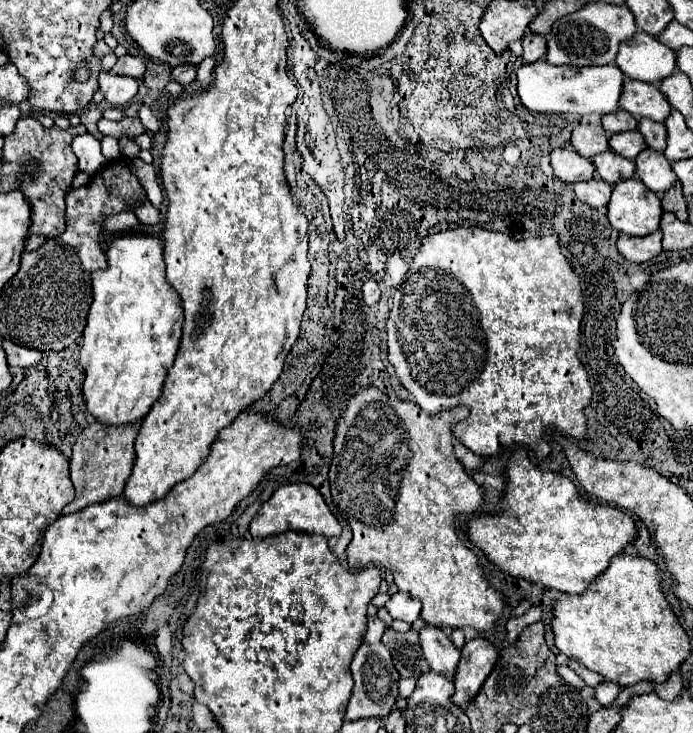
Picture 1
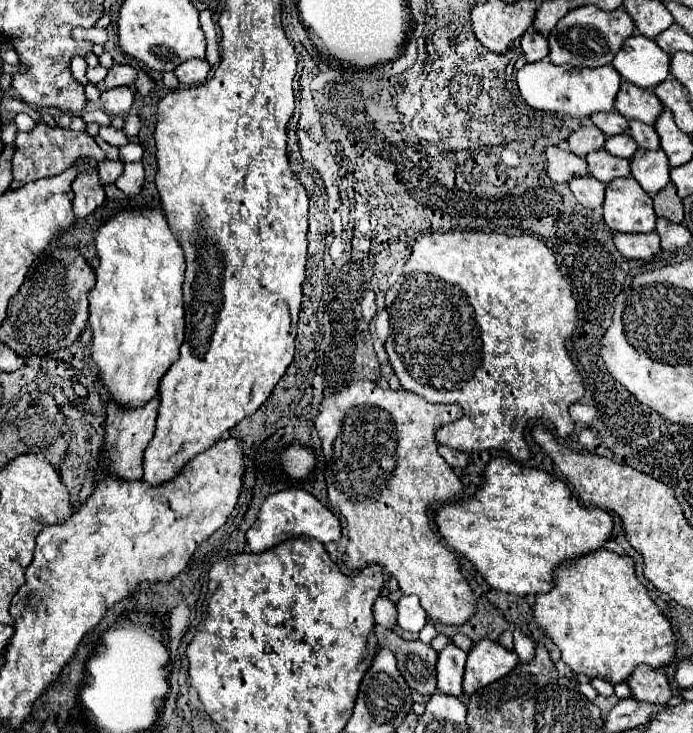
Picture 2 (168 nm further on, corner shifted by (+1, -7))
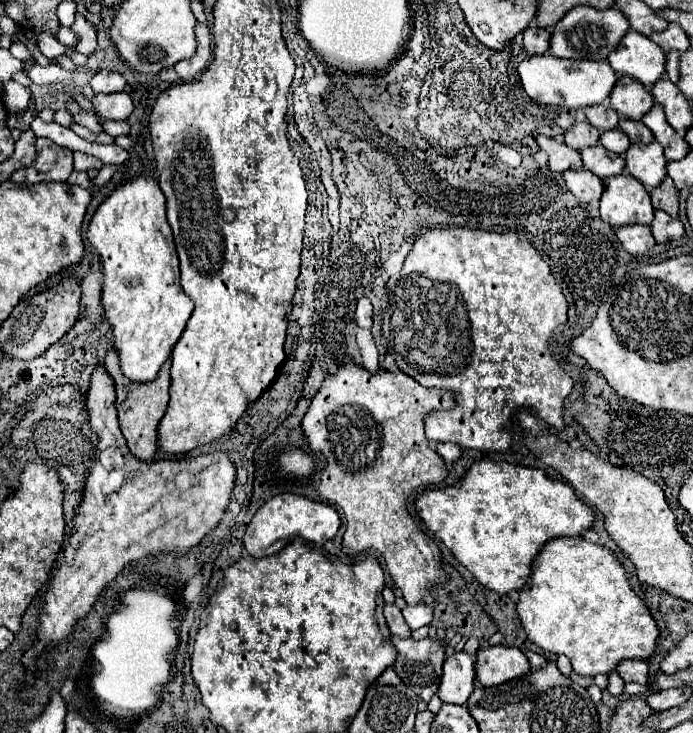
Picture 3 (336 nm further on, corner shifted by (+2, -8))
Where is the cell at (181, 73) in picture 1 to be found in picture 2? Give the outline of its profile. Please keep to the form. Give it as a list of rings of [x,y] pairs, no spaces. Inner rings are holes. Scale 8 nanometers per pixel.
[[[192,59],[192,61],[184,61],[182,65],[178,65],[174,73],[182,85],[196,85],[196,83],[206,81],[210,69],[212,67],[206,59]]]

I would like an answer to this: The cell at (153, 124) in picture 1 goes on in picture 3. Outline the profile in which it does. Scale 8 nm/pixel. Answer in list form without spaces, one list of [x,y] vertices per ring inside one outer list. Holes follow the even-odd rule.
[[[105,120],[103,132],[111,136],[123,136],[123,134],[129,134],[129,124],[125,120]]]

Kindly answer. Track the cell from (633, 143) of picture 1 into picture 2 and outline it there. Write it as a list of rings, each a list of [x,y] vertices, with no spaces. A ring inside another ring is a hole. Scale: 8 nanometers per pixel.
[[[624,133],[624,135],[614,135],[614,137],[608,137],[608,139],[606,139],[604,149],[606,149],[608,153],[616,155],[616,157],[630,159],[638,147],[636,147],[636,141],[634,141],[628,133]]]

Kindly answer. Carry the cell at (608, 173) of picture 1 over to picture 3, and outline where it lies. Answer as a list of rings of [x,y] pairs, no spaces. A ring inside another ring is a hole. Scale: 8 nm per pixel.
[[[601,144],[593,148],[583,148],[581,158],[583,158],[583,166],[599,178],[617,176],[617,174],[623,174],[625,170],[625,158],[621,154],[613,154],[605,150]]]

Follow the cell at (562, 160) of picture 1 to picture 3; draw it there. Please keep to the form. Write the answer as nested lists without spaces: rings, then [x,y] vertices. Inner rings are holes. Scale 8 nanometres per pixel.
[[[539,136],[537,138],[537,144],[541,150],[547,152],[549,156],[549,170],[551,172],[567,172],[567,170],[579,170],[583,168],[583,162],[581,162],[581,154],[553,138],[547,138],[547,136]]]

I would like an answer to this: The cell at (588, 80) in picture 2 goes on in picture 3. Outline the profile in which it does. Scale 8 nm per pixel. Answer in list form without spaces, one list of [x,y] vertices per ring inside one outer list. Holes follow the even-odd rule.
[[[551,54],[543,56],[531,56],[523,60],[517,66],[521,84],[527,92],[527,96],[539,104],[555,104],[563,106],[567,110],[577,110],[577,108],[587,108],[587,106],[597,106],[603,104],[615,82],[617,74],[609,66],[609,62],[595,62],[595,60],[559,60]]]

